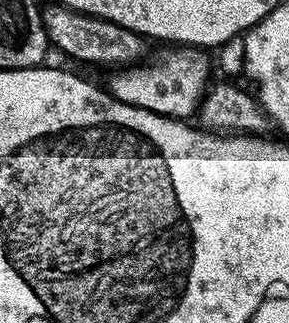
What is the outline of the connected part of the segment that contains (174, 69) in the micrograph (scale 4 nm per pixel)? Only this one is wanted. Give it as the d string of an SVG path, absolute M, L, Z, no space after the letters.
M171 45L156 57L152 63L140 62L126 69L114 72L110 94L123 103L152 111L158 115L168 115L171 119L190 120L198 112L204 96L212 82L213 59L206 50L186 45Z

